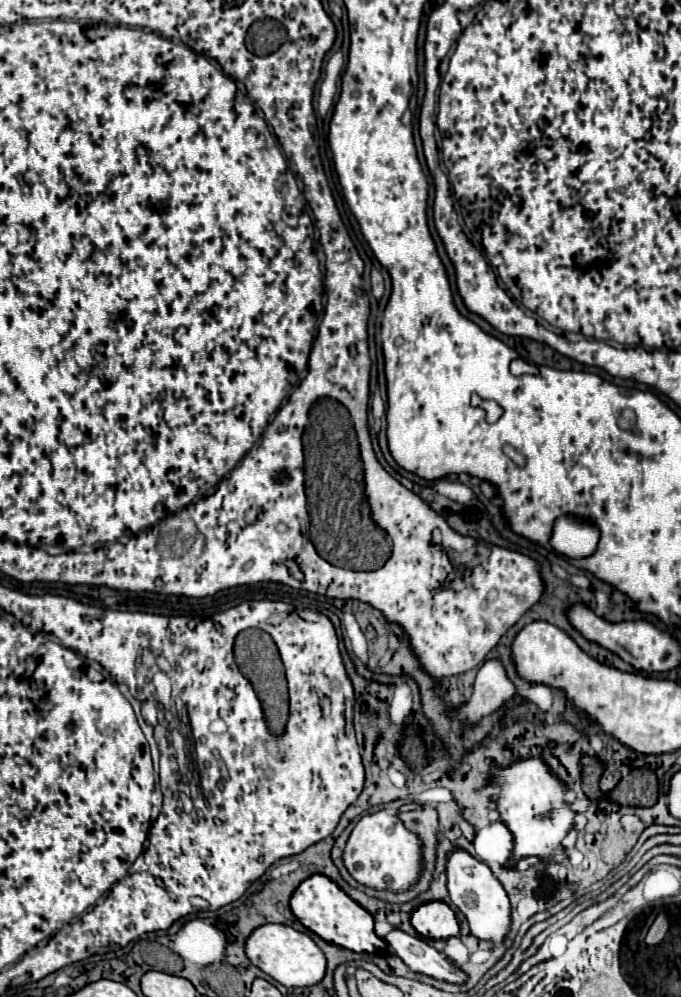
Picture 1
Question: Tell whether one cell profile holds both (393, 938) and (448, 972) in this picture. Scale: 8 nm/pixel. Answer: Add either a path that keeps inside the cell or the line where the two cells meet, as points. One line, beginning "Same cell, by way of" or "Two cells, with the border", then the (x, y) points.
Same cell, by way of (422, 966)

